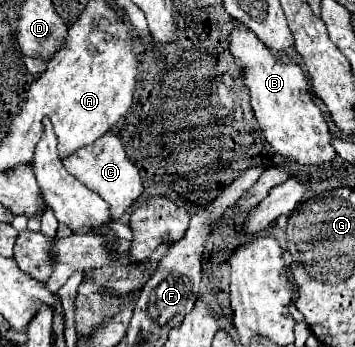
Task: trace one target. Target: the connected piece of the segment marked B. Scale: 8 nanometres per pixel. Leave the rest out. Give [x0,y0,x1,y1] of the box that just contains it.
[228,20,334,166]

